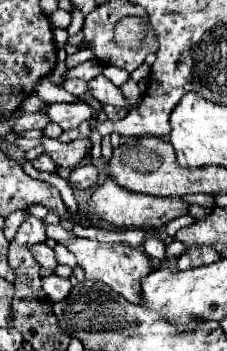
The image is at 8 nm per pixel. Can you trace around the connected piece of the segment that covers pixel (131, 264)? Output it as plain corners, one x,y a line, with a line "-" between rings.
47,225
47,237
55,239
57,243
65,245
71,253
75,253
77,263
79,263
79,267
85,269
87,279
109,285
115,293
119,293
121,297
125,297
131,303
141,303
141,299
137,297
137,281
153,271
151,259
147,259
145,253
141,253
125,243
99,243
93,239
83,239
83,237
77,237
73,231
63,229
61,225

